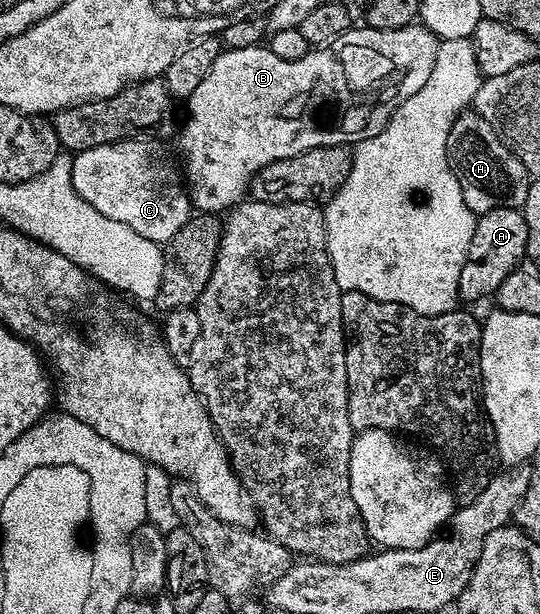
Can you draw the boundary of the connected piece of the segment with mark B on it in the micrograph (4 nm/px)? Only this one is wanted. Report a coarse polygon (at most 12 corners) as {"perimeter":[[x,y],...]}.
{"perimeter":[[423,24],[294,62],[221,50],[178,132],[193,209],[374,138],[434,70]]}

